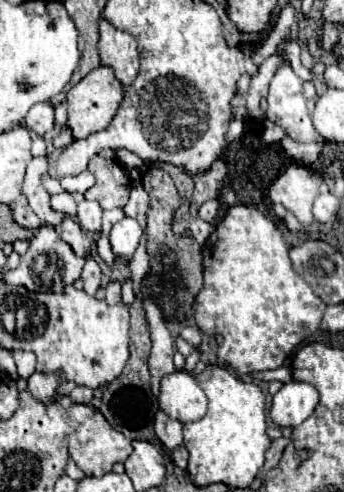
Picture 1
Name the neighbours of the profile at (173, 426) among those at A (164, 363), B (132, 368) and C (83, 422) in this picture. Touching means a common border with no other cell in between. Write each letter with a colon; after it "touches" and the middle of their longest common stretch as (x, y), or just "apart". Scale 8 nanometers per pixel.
A: apart
B: touches (155, 433)
C: apart

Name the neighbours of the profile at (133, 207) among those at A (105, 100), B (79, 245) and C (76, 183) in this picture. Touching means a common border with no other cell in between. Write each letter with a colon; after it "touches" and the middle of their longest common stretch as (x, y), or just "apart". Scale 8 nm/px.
A: apart
B: apart
C: apart

